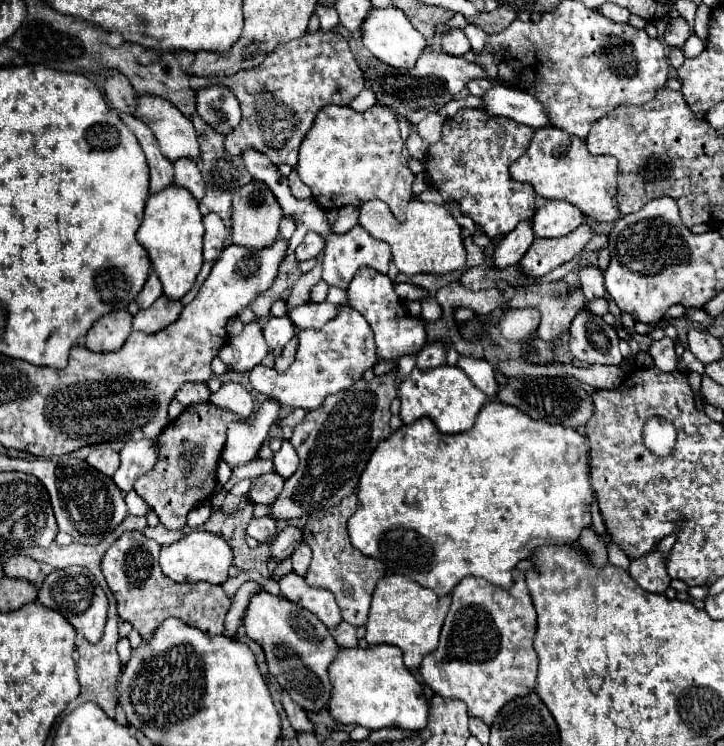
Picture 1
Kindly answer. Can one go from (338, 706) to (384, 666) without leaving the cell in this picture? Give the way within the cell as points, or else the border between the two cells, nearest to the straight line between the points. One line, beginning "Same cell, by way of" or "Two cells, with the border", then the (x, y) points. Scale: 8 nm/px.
Same cell, by way of (359, 684)

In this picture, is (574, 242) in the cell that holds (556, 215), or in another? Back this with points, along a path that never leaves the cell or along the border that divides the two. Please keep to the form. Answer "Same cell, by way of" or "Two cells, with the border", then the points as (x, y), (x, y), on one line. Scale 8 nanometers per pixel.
Two cells, with the border (536, 236), (540, 238), (565, 237), (565, 235), (569, 235), (569, 233), (575, 231), (575, 229), (577, 229), (577, 227), (580, 227), (583, 223)

